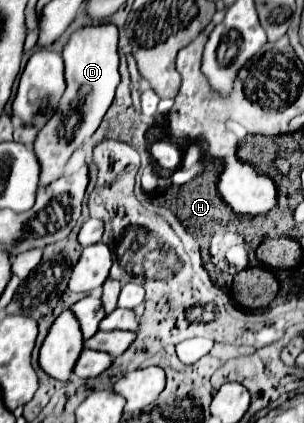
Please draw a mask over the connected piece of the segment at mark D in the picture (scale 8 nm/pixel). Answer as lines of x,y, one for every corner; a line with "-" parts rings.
104,23
74,31
62,51
62,57
66,65
66,91
60,99
58,111
46,121
34,141
34,153
42,165
40,185
48,185
62,175
74,149
86,139
86,135
92,135
98,129
104,113
114,99
116,87
120,85
118,27
114,23

